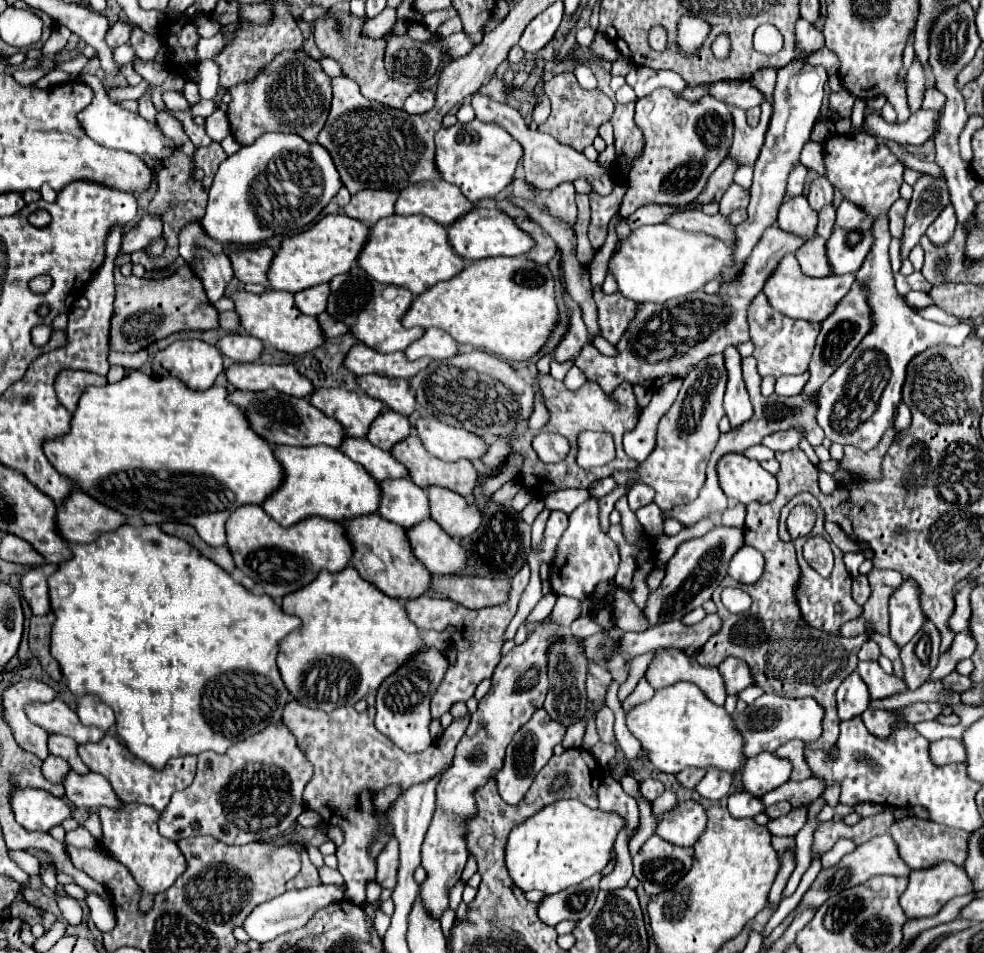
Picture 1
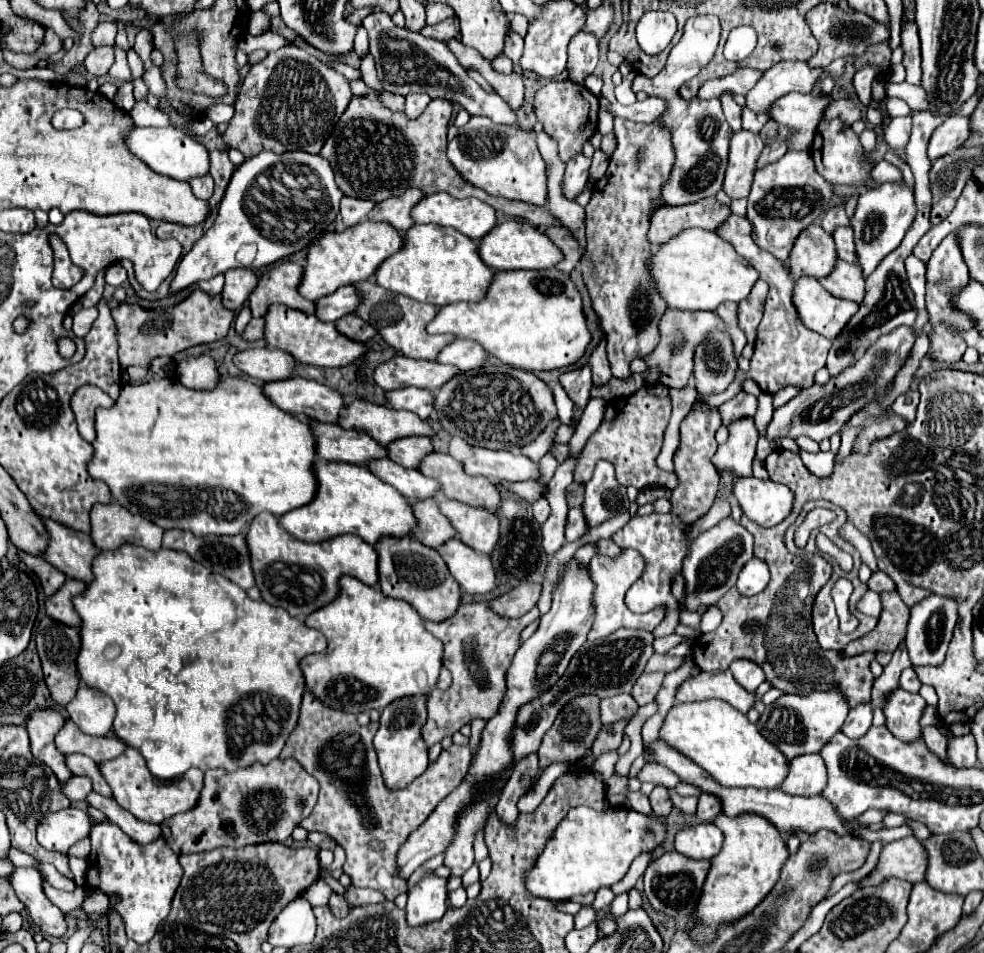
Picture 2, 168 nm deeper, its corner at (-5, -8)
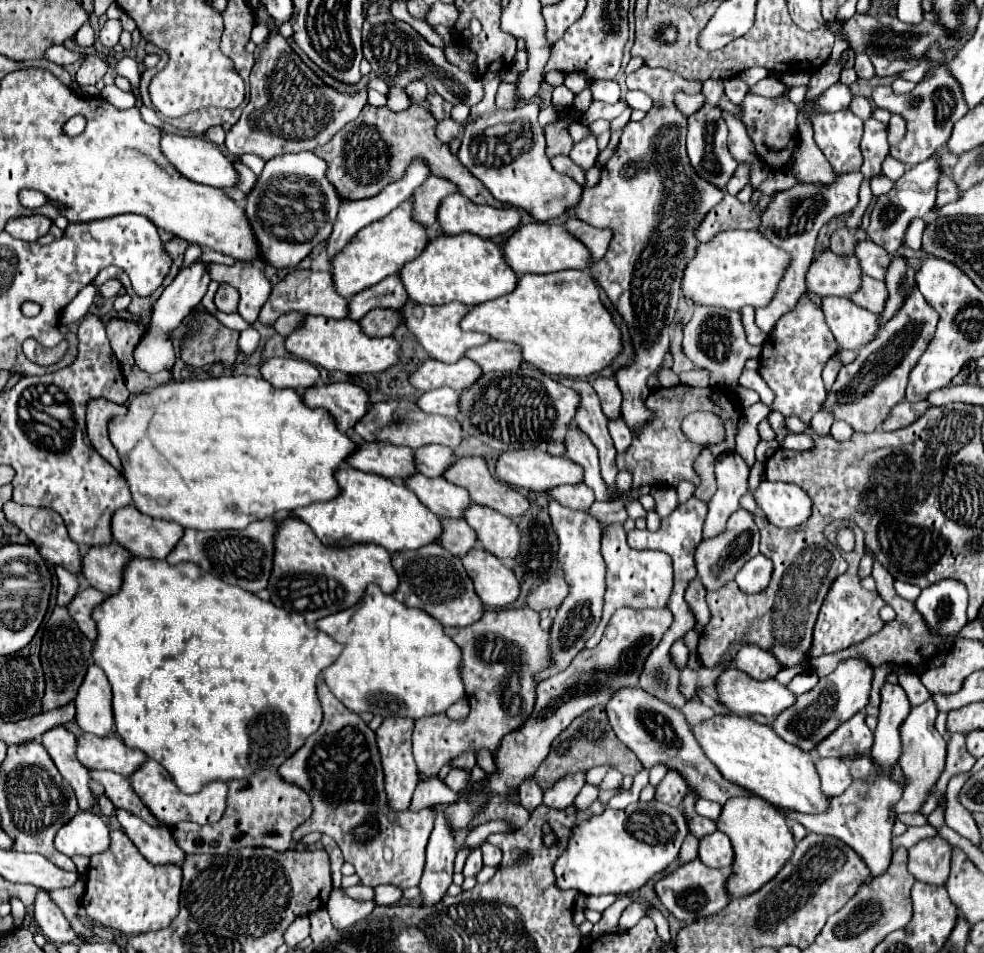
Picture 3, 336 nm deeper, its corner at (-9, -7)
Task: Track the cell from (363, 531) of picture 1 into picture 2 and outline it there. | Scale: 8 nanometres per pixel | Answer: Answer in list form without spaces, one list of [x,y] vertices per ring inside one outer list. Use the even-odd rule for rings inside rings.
[[[388,536],[386,540],[378,540],[374,548],[378,552],[378,586],[384,596],[408,602],[424,620],[438,622],[456,612],[462,590],[434,548],[428,548],[410,536],[404,536],[402,540]]]

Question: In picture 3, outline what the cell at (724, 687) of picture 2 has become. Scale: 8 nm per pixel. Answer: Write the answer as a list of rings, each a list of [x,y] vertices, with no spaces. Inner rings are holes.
[[[734,667],[722,673],[716,687],[720,701],[738,715],[760,713],[774,719],[796,701],[796,695],[776,679],[758,681]]]

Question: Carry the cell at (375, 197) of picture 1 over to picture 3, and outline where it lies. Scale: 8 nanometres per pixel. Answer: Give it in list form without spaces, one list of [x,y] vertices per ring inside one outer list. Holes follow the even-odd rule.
[[[430,175],[416,191],[414,191],[414,219],[422,225],[430,238],[436,237],[439,225],[437,222],[438,207],[444,197],[456,193],[456,183],[450,183],[448,179]]]

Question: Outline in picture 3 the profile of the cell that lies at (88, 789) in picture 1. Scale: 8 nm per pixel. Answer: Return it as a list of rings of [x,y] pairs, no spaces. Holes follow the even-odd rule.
[[[116,811],[120,825],[126,829],[126,835],[138,847],[138,851],[152,865],[182,865],[186,853],[176,847],[170,829],[152,827],[144,823],[140,817],[134,817],[128,811]]]

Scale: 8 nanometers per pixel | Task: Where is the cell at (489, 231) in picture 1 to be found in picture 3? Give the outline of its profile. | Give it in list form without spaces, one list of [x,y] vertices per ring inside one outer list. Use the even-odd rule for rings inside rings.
[[[528,223],[514,231],[514,235],[506,241],[504,247],[506,263],[514,269],[514,273],[556,273],[564,269],[586,269],[592,265],[590,251],[584,243],[580,243],[574,235],[570,235],[564,225],[558,223]]]

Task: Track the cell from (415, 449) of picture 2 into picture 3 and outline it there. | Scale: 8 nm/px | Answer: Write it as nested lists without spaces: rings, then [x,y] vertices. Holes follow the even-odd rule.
[[[426,445],[416,451],[418,471],[426,477],[442,477],[454,459],[454,451],[446,445]]]

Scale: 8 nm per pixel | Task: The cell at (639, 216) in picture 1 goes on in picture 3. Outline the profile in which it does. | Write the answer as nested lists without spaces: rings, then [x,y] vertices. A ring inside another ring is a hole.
[[[728,195],[706,215],[706,219],[700,223],[696,237],[700,241],[710,241],[714,235],[730,229],[758,229],[760,227],[760,215],[766,211],[770,203],[770,195],[762,197],[756,207],[752,203],[740,203],[736,197]]]

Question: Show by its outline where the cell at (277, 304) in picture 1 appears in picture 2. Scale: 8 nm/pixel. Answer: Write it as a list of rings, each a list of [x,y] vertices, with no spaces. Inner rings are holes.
[[[282,304],[270,306],[264,316],[264,322],[266,322],[264,324],[264,340],[268,342],[268,346],[288,352],[290,356],[294,356],[296,362],[302,362],[302,364],[312,364],[312,366],[322,366],[322,368],[338,368],[338,366],[346,366],[350,362],[354,362],[356,358],[360,358],[366,352],[364,344],[348,340],[346,336],[338,334],[334,324],[320,322],[312,314],[286,308]]]

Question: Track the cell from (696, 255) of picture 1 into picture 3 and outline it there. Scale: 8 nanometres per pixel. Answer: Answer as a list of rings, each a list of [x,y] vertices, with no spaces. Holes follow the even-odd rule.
[[[724,231],[722,235],[716,235],[712,241],[702,243],[698,247],[696,257],[688,263],[684,271],[684,297],[692,297],[694,303],[698,305],[714,305],[714,307],[724,307],[732,311],[740,311],[742,307],[766,307],[770,299],[778,293],[778,283],[790,263],[790,255],[782,251],[780,247],[772,245],[760,231]]]

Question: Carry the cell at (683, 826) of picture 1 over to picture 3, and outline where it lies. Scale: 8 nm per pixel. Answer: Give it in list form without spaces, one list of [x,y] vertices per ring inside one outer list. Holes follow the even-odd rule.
[[[716,831],[708,835],[706,839],[700,839],[700,861],[708,867],[732,867],[734,863],[734,849],[722,831]]]

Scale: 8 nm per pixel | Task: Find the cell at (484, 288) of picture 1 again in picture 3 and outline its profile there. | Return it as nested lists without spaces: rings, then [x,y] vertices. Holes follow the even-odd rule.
[[[588,271],[524,275],[512,293],[474,307],[464,317],[462,329],[518,343],[524,361],[546,375],[590,377],[612,365],[622,353],[622,331],[602,305],[598,285]]]

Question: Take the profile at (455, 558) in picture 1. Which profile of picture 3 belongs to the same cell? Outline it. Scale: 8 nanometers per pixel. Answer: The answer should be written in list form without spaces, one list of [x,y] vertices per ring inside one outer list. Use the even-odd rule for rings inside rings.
[[[476,547],[466,557],[462,557],[462,563],[486,607],[502,609],[518,599],[520,581],[516,579],[514,571],[508,569],[498,557]]]

